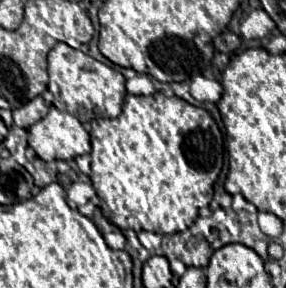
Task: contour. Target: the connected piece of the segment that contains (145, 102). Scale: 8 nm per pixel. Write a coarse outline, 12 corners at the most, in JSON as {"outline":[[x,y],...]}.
{"outline":[[161,92],[93,120],[121,230],[175,234],[223,166],[211,114]]}

